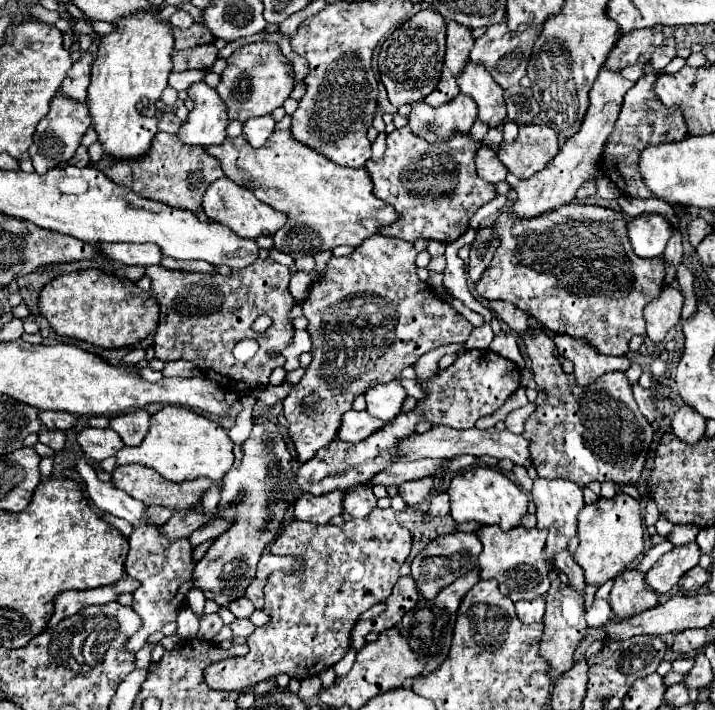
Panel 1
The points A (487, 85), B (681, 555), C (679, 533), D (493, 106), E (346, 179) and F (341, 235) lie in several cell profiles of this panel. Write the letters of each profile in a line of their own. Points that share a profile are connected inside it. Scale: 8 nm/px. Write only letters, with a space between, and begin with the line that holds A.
A D
B
C
E F

